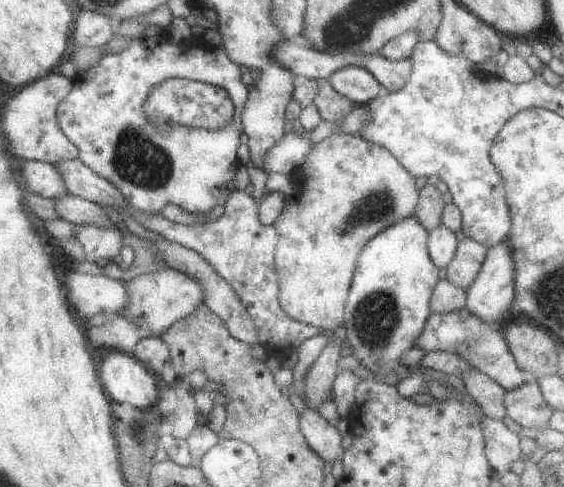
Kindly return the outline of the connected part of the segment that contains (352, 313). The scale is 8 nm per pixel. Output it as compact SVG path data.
M409 216L385 228L358 256L345 301L343 325L350 353L373 378L395 374L399 358L415 347L431 313L429 300L439 282L439 269L431 262L427 238L429 232L421 222Z

